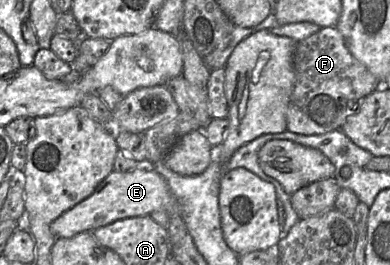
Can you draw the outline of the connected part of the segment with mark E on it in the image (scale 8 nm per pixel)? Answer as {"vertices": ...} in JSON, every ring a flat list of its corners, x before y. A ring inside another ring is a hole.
{"vertices":[[140,165,128,172,113,170,89,197,65,211,50,228,56,238,71,238,121,219,150,215,156,210,177,211,177,204,164,178,149,166]]}

